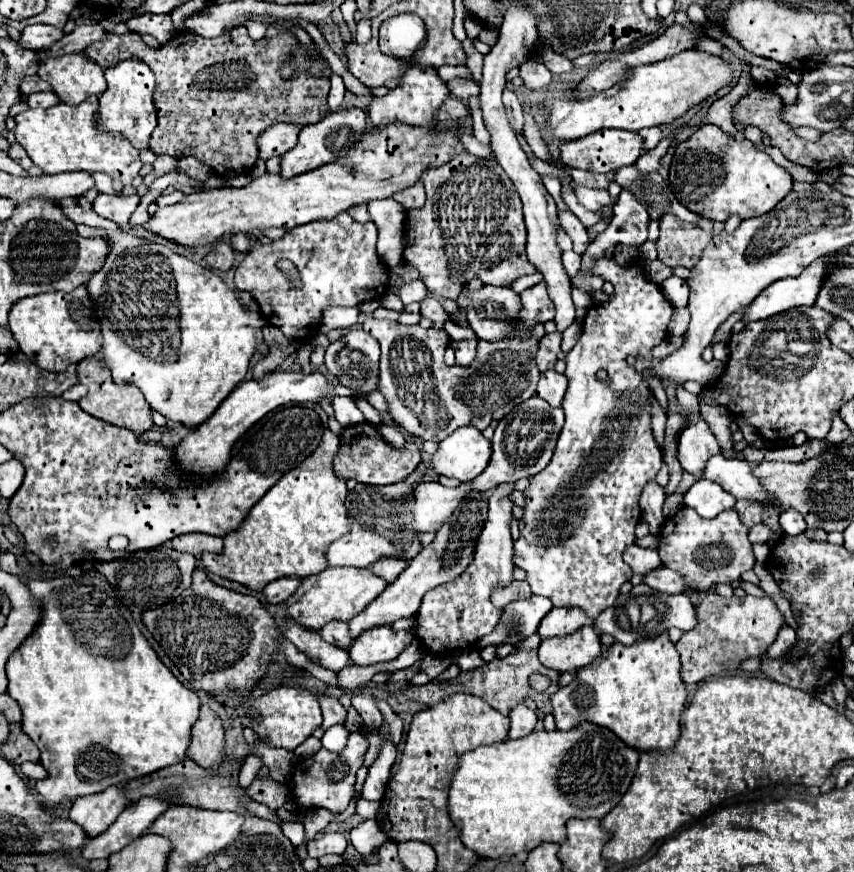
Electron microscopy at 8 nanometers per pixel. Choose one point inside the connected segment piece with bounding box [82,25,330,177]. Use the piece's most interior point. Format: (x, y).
(213, 97)

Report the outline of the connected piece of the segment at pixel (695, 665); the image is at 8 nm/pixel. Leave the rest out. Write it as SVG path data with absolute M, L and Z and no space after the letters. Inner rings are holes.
M706 593L704 601L696 607L698 625L684 633L676 643L676 651L682 659L682 679L684 683L700 683L712 675L734 671L744 659L760 657L776 641L784 617L778 611L776 603L764 597L720 597L716 593Z

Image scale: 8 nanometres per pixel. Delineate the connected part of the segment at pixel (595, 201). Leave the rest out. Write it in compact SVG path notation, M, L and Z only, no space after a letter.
M576 187L576 197L590 211L600 211L602 207L614 207L618 201L618 199L612 199L608 191L596 191L586 187Z

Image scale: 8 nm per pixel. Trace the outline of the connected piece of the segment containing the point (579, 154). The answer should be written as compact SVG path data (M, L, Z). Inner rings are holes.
M598 131L594 135L586 135L582 139L574 139L570 143L560 145L560 159L566 167L572 169L584 169L592 173L610 173L618 171L620 167L636 163L636 159L642 155L642 137L632 131Z

